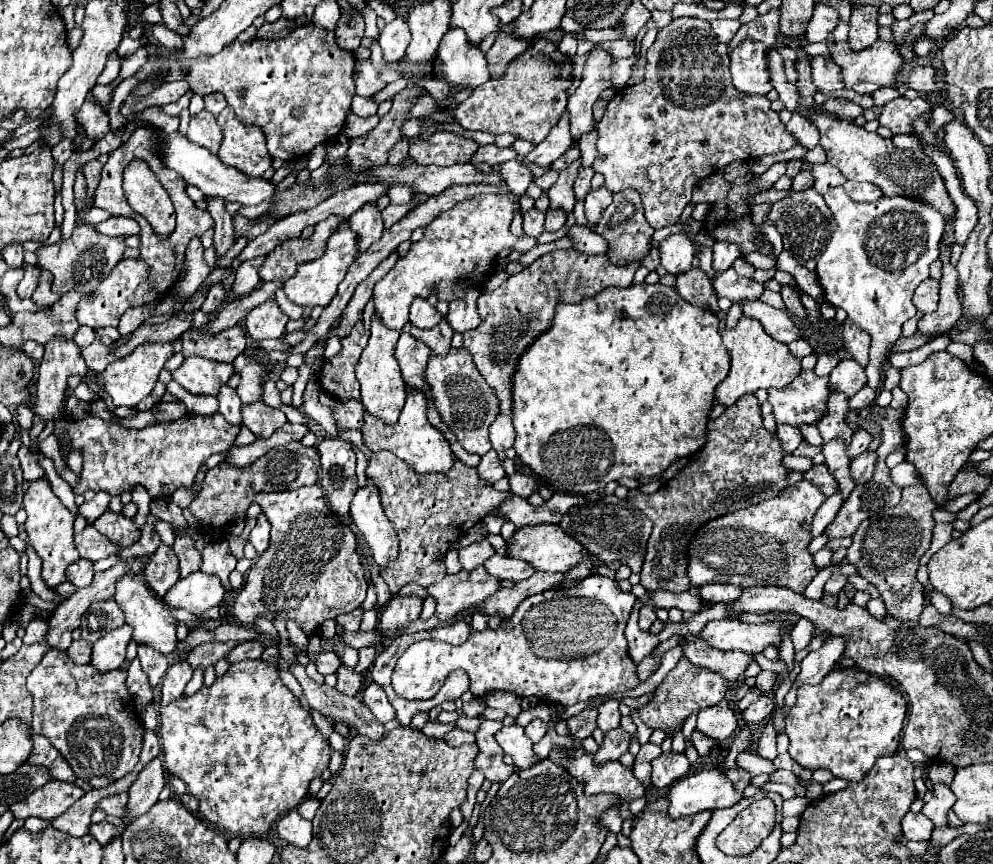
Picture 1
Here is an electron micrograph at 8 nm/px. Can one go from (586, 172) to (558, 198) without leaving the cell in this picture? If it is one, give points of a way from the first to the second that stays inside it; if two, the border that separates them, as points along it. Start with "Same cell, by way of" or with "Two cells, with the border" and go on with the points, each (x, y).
Two cells, with the border (577, 201), (575, 200), (573, 184), (576, 180), (576, 177), (578, 176), (579, 168), (583, 166)

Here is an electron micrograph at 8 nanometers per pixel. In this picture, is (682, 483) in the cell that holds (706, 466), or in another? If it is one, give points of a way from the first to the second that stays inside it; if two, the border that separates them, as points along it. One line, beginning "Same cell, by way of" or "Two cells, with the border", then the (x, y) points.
Same cell, by way of (693, 470)

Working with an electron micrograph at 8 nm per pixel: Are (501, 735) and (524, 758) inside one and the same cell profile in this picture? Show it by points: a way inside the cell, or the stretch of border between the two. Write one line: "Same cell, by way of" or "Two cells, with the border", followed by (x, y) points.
Same cell, by way of (512, 747)

